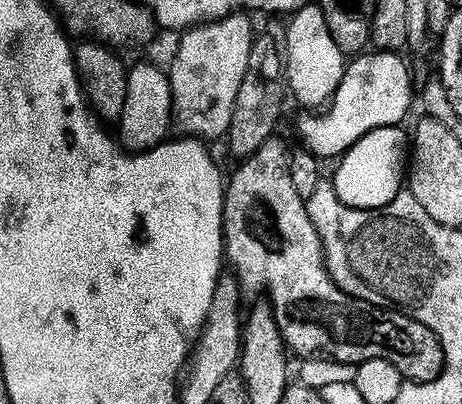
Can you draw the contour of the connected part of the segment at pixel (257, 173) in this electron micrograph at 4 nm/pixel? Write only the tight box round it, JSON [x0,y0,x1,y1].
[224,139,444,385]

